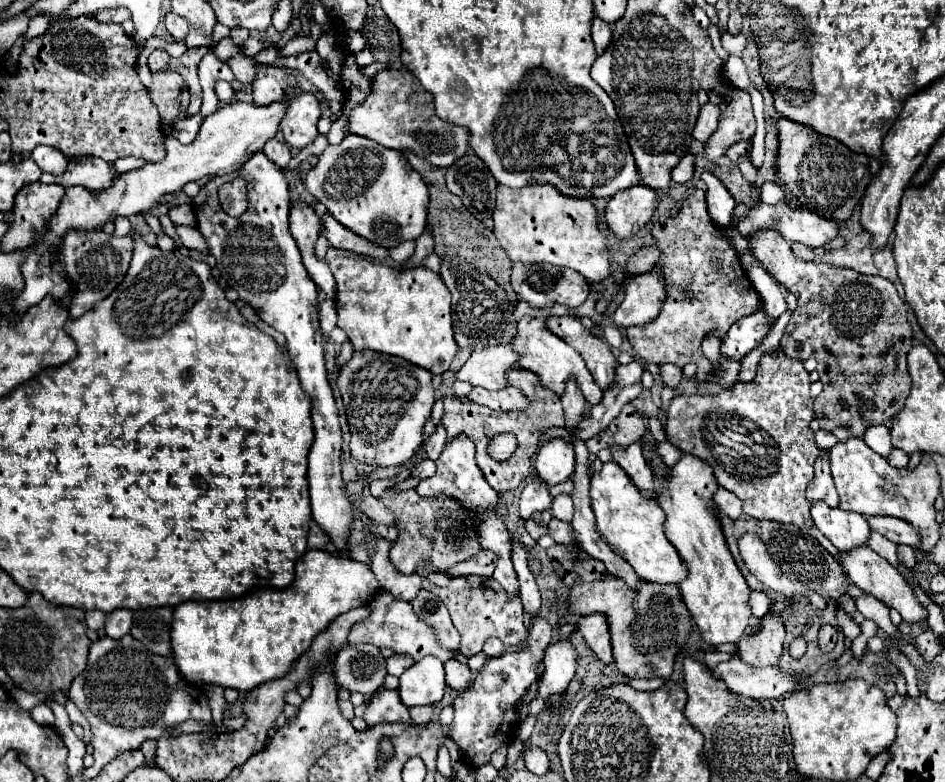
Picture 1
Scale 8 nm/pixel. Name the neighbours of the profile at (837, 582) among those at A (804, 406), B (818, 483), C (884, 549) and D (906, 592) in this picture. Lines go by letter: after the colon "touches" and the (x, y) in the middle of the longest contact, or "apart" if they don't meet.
A: touches (772, 520)
B: apart
C: apart
D: touches (844, 572)

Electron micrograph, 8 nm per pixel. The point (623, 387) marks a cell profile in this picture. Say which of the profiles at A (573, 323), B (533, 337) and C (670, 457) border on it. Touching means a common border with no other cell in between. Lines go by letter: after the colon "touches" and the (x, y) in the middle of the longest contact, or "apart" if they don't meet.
A: touches (613, 378)
B: touches (601, 400)
C: apart

